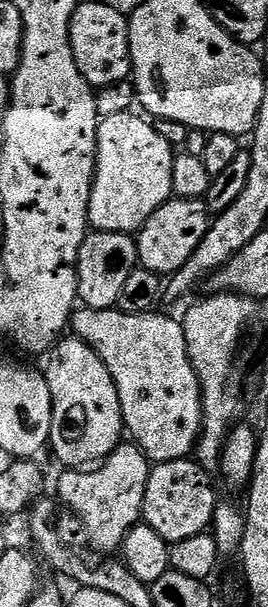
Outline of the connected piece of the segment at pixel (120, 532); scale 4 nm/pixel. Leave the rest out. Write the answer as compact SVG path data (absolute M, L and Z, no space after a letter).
M122 443L97 468L62 470L61 480L57 483L60 502L80 520L90 544L101 543L103 550L116 552L129 530L142 522L150 470L149 460L136 444Z

